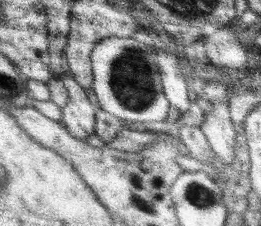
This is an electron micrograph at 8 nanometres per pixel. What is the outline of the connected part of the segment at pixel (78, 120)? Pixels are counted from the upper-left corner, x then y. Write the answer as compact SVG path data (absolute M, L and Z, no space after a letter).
M62 76L64 87L69 91L69 102L62 108L60 122L77 140L89 141L94 134L95 110L84 88L73 76Z

